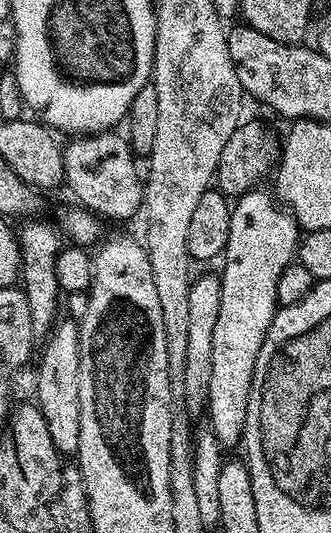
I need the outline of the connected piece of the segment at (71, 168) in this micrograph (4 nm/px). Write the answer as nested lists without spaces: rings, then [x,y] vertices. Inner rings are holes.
[[[103,131],[89,135],[78,135],[67,140],[62,150],[64,159],[64,185],[74,192],[79,206],[110,221],[129,222],[136,215],[142,202],[144,181],[138,177],[134,166],[136,154],[130,142],[118,131]],[[107,217],[107,218],[106,218]]]

